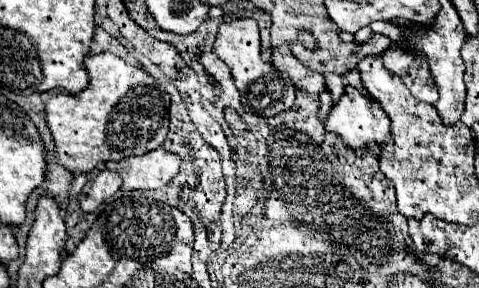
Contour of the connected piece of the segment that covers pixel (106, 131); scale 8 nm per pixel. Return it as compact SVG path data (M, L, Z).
M112 52L90 54L84 60L90 84L80 94L50 90L46 120L54 136L58 162L70 172L90 172L100 162L146 154L166 140L170 94L154 84L154 78Z

